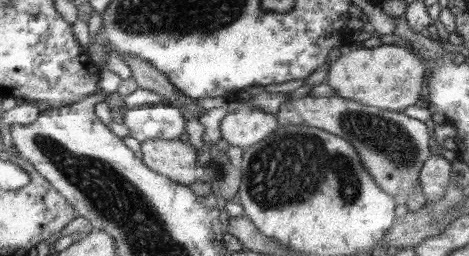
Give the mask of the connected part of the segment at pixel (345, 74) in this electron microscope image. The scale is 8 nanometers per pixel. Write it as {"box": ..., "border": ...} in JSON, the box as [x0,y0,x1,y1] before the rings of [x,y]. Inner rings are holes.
{"box":[325,44,424,113],"border":[[[382,44],[344,52],[327,66],[325,82],[339,97],[355,100],[366,106],[402,113],[407,106],[417,104],[420,100],[420,92],[424,88],[424,70],[424,62],[412,52],[408,52],[408,47]]]}

